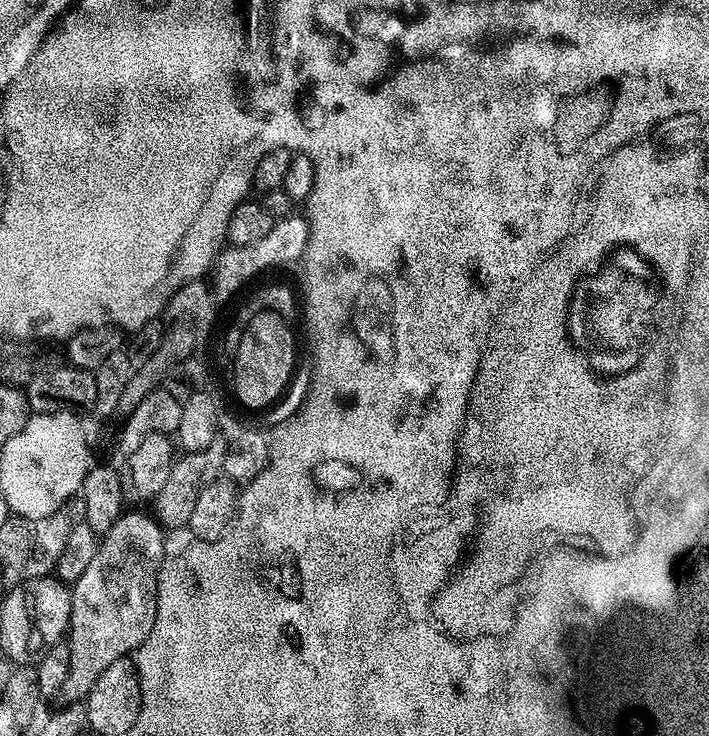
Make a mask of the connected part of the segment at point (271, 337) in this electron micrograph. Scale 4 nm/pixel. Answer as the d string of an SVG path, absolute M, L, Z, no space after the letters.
M260 316L260 320L252 320L248 336L244 336L244 344L240 344L240 364L236 364L236 388L240 388L240 400L244 400L249 410L267 410L284 395L298 364L292 357L296 352L295 340L294 333L284 328L276 316Z

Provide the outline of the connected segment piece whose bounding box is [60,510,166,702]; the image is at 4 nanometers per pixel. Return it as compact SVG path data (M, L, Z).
M128 510L125 511L119 518L118 522L114 522L114 526L110 526L110 530L103 533L102 539L99 541L99 548L94 558L90 561L90 566L87 566L83 571L82 576L75 580L71 585L70 591L72 593L72 605L70 606L70 622L68 623L68 630L66 639L70 646L70 671L66 673L66 682L62 682L62 690L60 696L68 702L84 702L87 701L90 690L94 690L94 682L98 682L103 672L105 672L113 662L131 657L139 648L142 642L146 642L146 638L150 634L150 630L156 621L156 575L160 572L160 566L166 559L166 551L164 552L164 536L159 524L151 515L148 516L144 510Z

